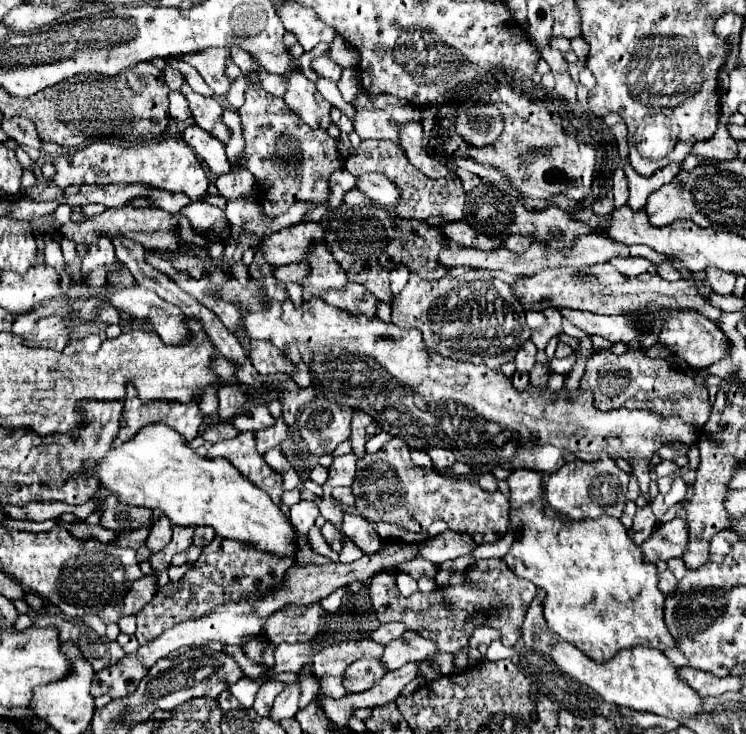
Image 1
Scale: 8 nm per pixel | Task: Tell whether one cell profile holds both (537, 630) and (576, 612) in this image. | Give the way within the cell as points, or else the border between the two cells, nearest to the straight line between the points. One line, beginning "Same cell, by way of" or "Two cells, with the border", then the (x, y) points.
Two cells, with the border (538, 590), (543, 592), (543, 619), (546, 619), (548, 628), (554, 634), (557, 634), (561, 641), (573, 644), (584, 653)

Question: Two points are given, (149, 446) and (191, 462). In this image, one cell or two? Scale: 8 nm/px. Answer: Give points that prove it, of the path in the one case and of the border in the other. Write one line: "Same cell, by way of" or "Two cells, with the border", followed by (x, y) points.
Same cell, by way of (183, 467)

